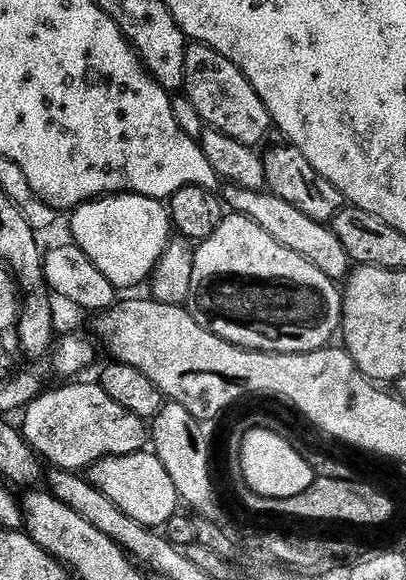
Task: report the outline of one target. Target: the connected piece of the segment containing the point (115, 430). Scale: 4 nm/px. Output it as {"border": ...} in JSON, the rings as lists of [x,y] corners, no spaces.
{"border":[[[69,381],[69,386],[60,386],[57,390],[45,389],[22,410],[24,439],[45,463],[49,462],[49,467],[57,470],[84,472],[104,458],[135,454],[143,447],[140,445],[146,442],[146,426],[138,416],[126,412],[122,404],[114,404],[114,400],[110,400],[110,396],[106,396],[106,392],[95,381],[80,381]]]}

